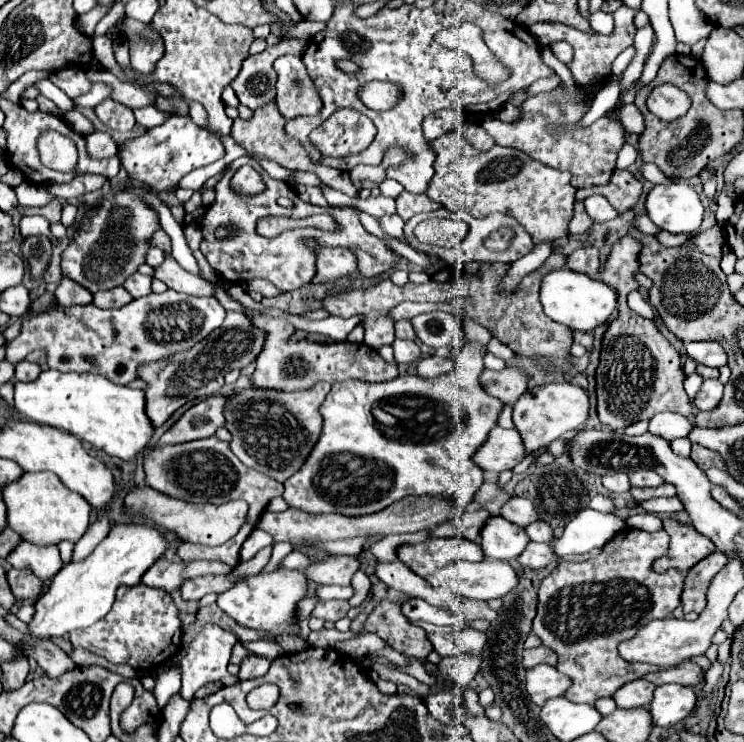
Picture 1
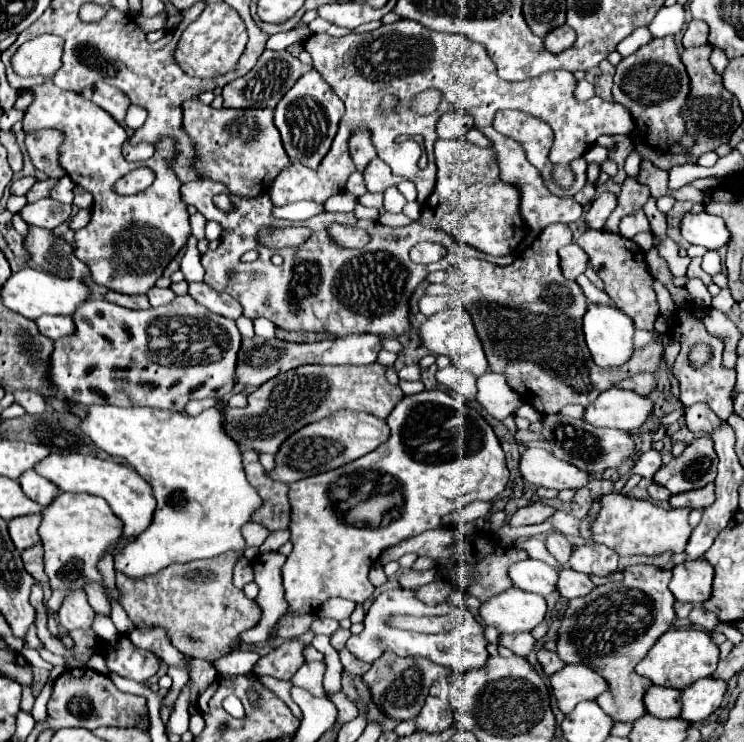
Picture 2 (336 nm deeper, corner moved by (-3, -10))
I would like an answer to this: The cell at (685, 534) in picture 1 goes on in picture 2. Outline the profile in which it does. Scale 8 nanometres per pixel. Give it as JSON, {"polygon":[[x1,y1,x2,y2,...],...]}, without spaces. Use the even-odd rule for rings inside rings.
{"polygon":[[706,559,676,565,672,573,674,577,670,581,670,591,674,593,676,601,700,605,710,599,714,569]]}

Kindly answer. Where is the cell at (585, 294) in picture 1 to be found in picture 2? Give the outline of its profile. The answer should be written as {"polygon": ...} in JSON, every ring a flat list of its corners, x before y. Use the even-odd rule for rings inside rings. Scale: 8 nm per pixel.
{"polygon":[[588,305,584,335,592,359,600,367,620,367,634,353,634,323,616,307]]}

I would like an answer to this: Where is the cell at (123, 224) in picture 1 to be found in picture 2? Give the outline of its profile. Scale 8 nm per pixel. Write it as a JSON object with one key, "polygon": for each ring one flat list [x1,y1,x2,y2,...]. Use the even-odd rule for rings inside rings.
{"polygon":[[44,83,30,91,34,99,22,119,24,133,58,129,64,135,64,143,58,149,62,169,76,185,94,195,92,219,84,229,76,231,76,255,88,265,90,275,98,285,126,295,146,293,190,237,186,203,180,199,180,181,170,167,174,151,172,139,162,139,152,159,128,163,120,149,120,143,126,141,126,131,104,109,54,83],[136,167,152,169,156,175,154,183,136,195,116,193,114,183]]}

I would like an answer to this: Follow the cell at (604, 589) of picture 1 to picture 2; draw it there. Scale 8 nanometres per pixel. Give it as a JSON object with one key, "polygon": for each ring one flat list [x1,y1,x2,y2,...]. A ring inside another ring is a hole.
{"polygon":[[632,565,624,569,624,581,594,587,592,595,570,601,558,631,558,655,566,663,586,663,608,679,610,689,596,703,612,715,614,721,634,723,646,715,644,693,652,681,634,673,634,667,646,657,662,633,676,619,674,595,668,589,670,571,652,565]]}

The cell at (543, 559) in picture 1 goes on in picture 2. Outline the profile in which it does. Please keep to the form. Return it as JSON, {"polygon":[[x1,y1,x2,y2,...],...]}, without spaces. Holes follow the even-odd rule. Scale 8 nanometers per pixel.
{"polygon":[[562,569,560,579,558,579,558,593,566,599,576,599,584,597,594,589,594,583,590,581,588,575,578,573,574,569]]}

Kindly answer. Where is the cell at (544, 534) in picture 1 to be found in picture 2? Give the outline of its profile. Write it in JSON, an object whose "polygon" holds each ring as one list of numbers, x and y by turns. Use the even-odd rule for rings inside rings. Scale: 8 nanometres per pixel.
{"polygon":[[586,543,578,549,574,549,570,567,586,573,586,575,598,575,598,577,610,577,618,571,618,555,616,551,598,545,598,543]]}

